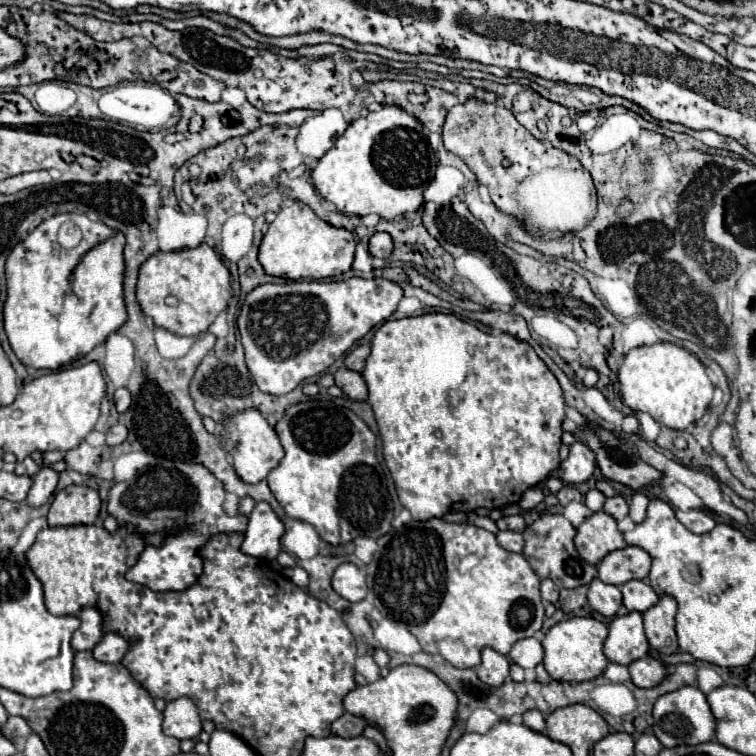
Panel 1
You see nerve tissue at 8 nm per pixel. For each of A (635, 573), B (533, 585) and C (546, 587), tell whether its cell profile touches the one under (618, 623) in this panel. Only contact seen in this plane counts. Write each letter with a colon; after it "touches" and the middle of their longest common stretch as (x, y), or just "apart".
A: apart
B: apart
C: apart

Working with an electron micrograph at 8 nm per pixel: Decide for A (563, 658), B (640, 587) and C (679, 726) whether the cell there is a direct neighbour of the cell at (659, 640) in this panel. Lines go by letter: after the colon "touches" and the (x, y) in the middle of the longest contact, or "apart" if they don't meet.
A: apart
B: touches (651, 606)
C: apart

